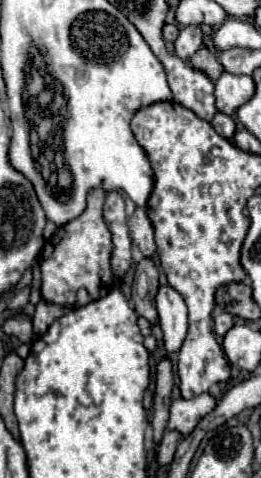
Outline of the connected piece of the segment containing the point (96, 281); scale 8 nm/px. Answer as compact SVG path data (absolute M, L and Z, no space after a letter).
M92 189L88 193L86 211L60 227L44 245L40 255L40 271L42 271L42 299L46 303L62 305L62 307L82 307L110 293L114 287L114 275L110 269L112 255L112 235L102 217L106 191Z

